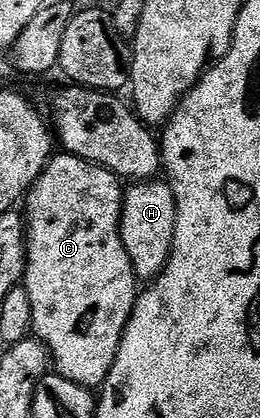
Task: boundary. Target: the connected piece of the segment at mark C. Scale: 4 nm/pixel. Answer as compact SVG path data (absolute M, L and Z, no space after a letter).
M60 152L45 166L26 195L28 266L22 285L30 296L32 330L40 330L39 341L47 346L55 373L85 388L103 387L108 379L138 297L138 279L120 235L124 191L121 179L109 170Z

